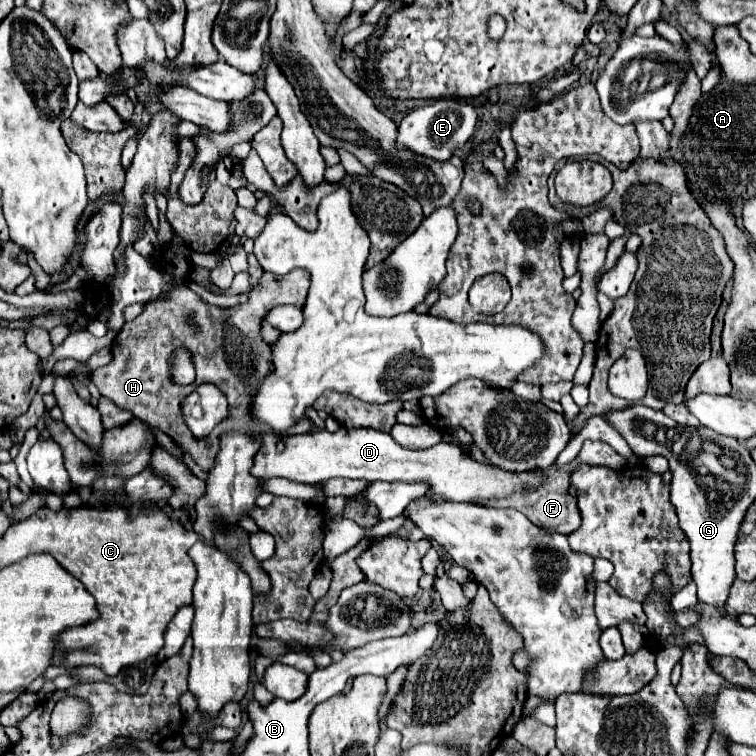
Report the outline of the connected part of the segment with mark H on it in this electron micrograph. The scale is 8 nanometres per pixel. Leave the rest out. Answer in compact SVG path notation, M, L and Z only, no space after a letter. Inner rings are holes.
M168 245L164 253L160 253L160 259L164 259L162 263L168 265L172 277L170 293L144 303L142 313L134 321L122 325L112 343L112 361L92 373L92 383L104 397L132 411L134 417L170 435L200 469L210 469L218 451L220 433L234 429L244 431L244 427L252 431L252 427L258 427L258 423L250 419L248 407L258 383L270 373L270 349L260 339L260 319L266 307L292 304L302 308L310 287L310 273L304 269L292 269L286 275L262 273L246 303L224 309L206 303L188 287L190 281L186 277L174 275L190 273L192 269L184 245ZM176 349L188 349L192 353L196 379L190 385L176 385L170 377L170 359ZM202 383L214 383L228 397L228 417L218 423L208 437L196 439L184 423L180 403Z

